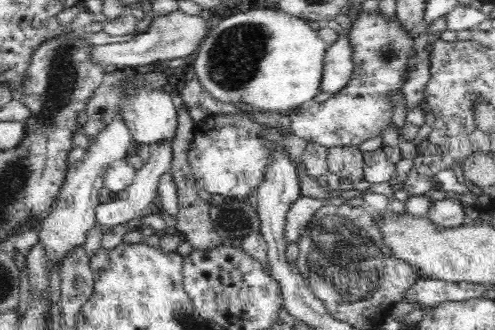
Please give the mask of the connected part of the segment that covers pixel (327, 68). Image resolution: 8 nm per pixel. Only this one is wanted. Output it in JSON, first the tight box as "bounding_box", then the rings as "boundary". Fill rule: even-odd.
{"bounding_box":[321,32,355,93],"boundary":[[[340,32],[336,42],[327,46],[324,57],[324,70],[321,90],[339,93],[353,81],[355,62],[350,36]]]}

